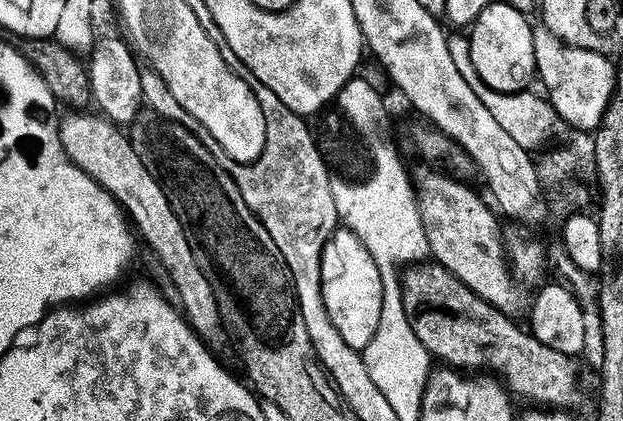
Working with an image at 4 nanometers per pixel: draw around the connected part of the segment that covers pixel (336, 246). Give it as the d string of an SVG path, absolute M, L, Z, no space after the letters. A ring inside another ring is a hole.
M336 230L331 233L327 245L323 247L319 289L323 295L323 306L333 326L341 334L347 345L356 350L373 338L377 322L381 318L381 274L377 262L365 250L365 246L352 232Z

